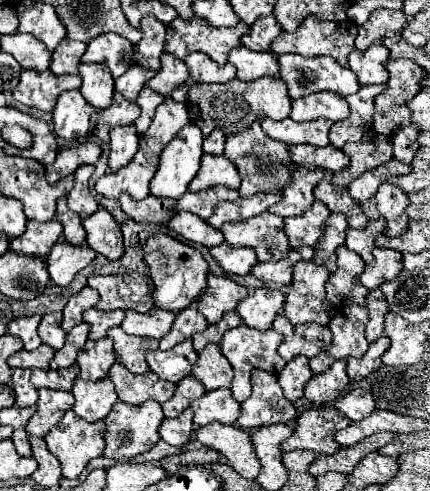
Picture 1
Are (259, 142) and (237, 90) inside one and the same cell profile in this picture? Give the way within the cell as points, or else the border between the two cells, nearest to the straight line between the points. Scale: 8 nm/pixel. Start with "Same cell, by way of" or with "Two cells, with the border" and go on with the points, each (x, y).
Two cells, with the border (227, 138), (249, 129), (256, 119), (262, 118)

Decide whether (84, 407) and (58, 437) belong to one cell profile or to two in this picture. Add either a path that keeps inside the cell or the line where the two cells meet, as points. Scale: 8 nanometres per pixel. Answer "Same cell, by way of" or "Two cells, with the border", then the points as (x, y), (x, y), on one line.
Two cells, with the border (71, 410), (74, 411), (74, 413), (78, 415), (78, 417), (82, 417), (83, 420), (89, 421), (90, 423), (103, 420)

